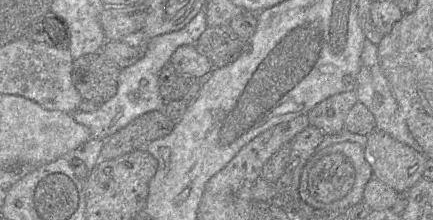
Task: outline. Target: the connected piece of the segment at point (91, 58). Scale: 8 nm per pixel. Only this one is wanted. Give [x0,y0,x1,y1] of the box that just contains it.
[72,52,121,103]

